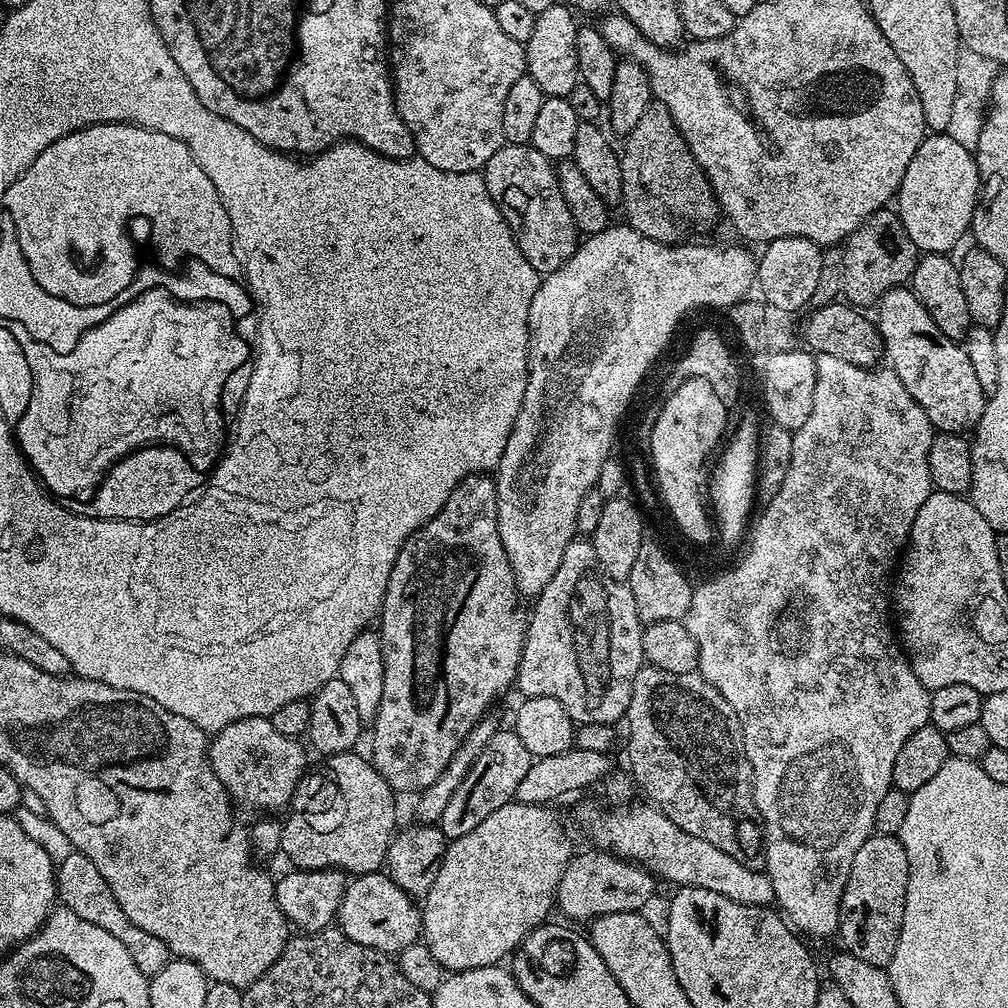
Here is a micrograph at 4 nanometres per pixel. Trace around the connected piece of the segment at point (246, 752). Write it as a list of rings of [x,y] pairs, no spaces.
[[[267,716],[242,718],[211,737],[208,761],[237,805],[244,808],[287,809],[309,767],[301,741],[280,734]]]

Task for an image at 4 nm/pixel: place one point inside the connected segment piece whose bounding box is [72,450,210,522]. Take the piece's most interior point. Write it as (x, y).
(160, 482)

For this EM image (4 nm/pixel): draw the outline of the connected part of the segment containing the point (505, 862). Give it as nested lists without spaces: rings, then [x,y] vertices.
[[[513,802],[498,806],[470,834],[462,834],[462,838],[449,843],[438,866],[438,878],[434,878],[430,894],[422,898],[423,943],[449,973],[478,970],[507,961],[520,943],[551,917],[548,915],[554,912],[562,874],[574,855],[572,840],[559,814],[552,811],[556,810],[542,804]]]

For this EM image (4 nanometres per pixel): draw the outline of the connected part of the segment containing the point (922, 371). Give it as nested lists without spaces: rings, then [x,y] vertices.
[[[911,287],[892,288],[878,302],[880,337],[884,339],[887,363],[898,374],[902,386],[910,390],[910,398],[926,410],[937,433],[968,434],[982,418],[986,393],[970,366],[963,343],[946,338],[930,318],[926,306],[913,294]]]

